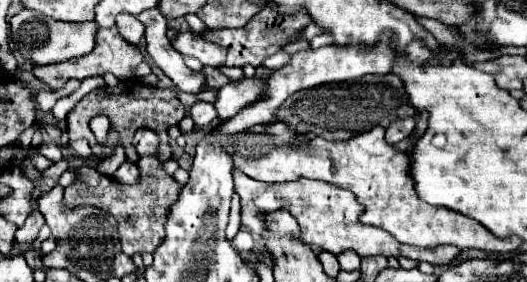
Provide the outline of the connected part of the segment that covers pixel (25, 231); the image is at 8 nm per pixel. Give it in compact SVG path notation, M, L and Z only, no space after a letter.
M34 209L34 215L30 215L30 219L26 219L26 223L18 229L18 233L16 233L18 243L16 245L22 245L22 249L24 249L24 243L32 243L38 237L42 223L44 223L42 213L38 209Z

